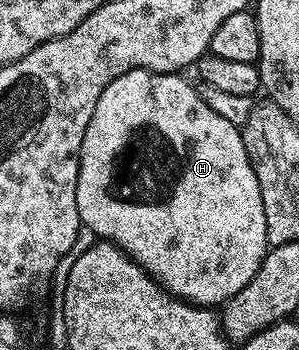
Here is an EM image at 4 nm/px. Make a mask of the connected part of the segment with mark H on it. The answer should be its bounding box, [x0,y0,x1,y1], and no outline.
[76,69,268,307]

